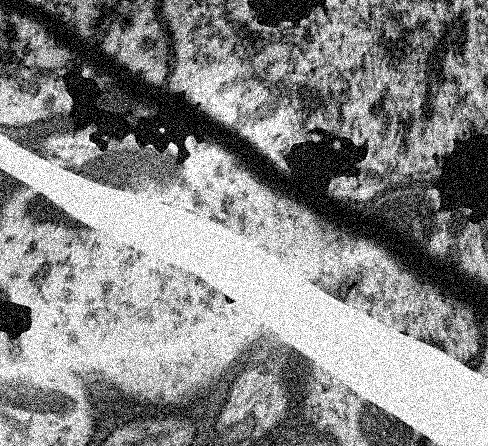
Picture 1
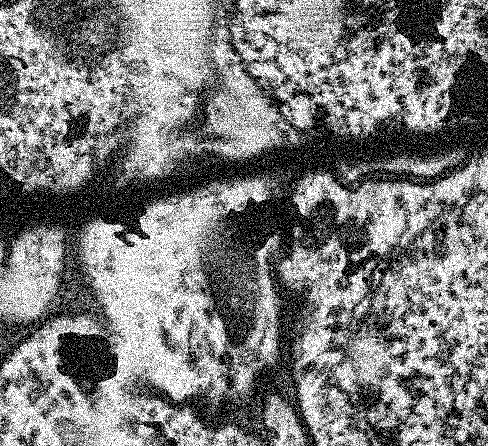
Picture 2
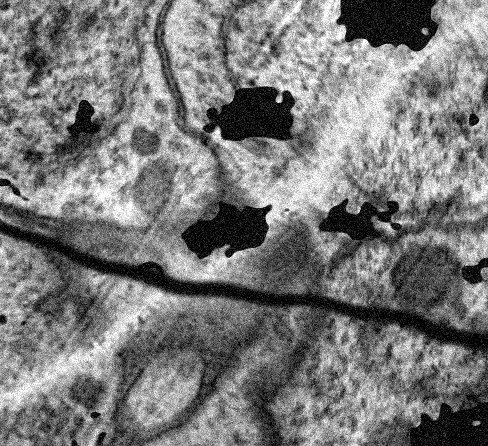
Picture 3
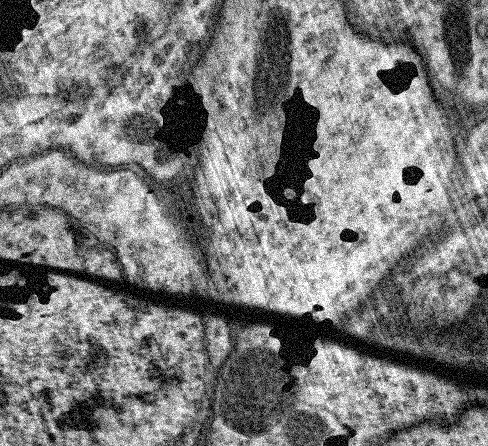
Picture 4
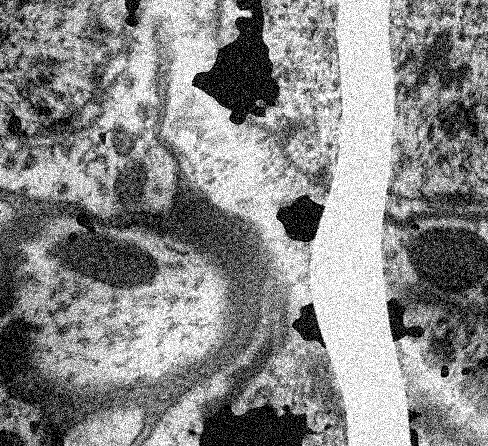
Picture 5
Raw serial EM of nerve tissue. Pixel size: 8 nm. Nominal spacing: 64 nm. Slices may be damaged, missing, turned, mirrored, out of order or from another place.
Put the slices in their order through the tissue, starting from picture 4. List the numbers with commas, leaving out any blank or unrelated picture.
4, 1, 2, 5, 3

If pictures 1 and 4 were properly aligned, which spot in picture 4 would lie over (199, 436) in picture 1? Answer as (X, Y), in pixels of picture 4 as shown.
(470, 206)

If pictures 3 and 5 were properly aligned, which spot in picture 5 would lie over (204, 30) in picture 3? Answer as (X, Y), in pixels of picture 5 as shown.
(196, 8)

